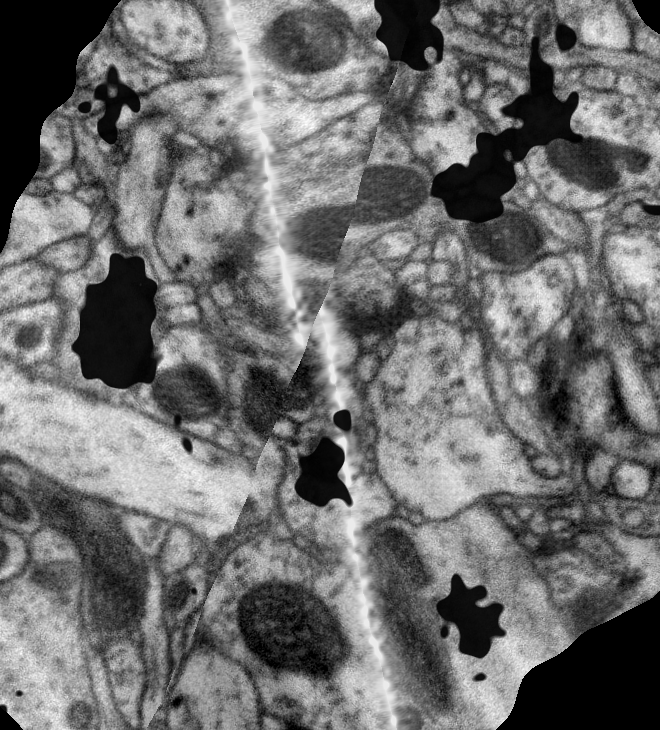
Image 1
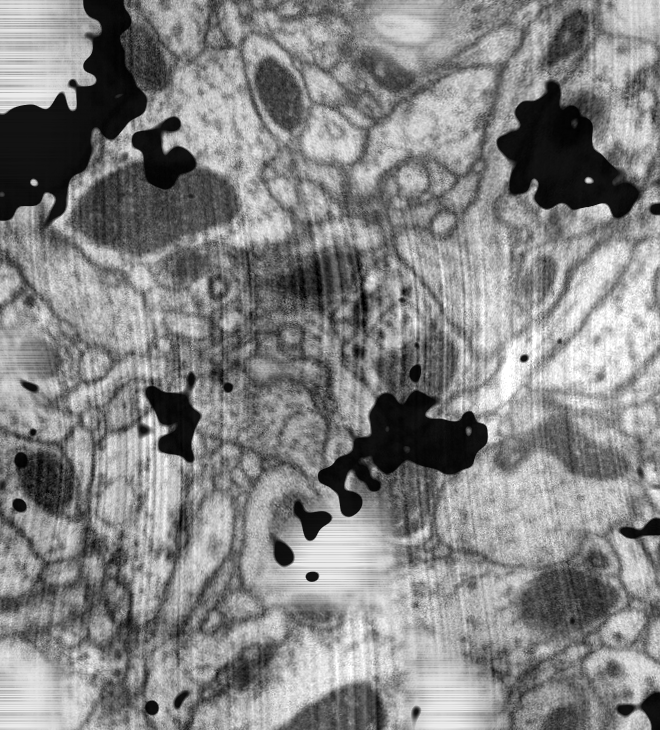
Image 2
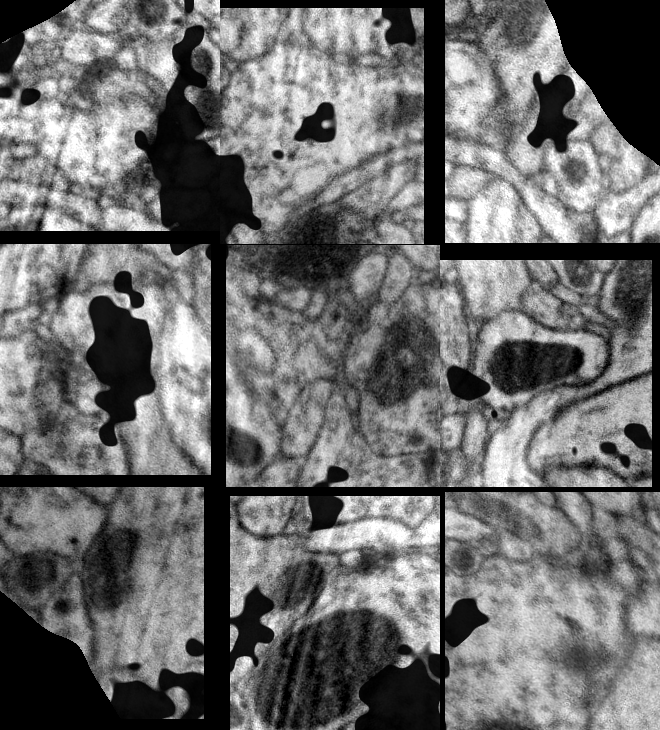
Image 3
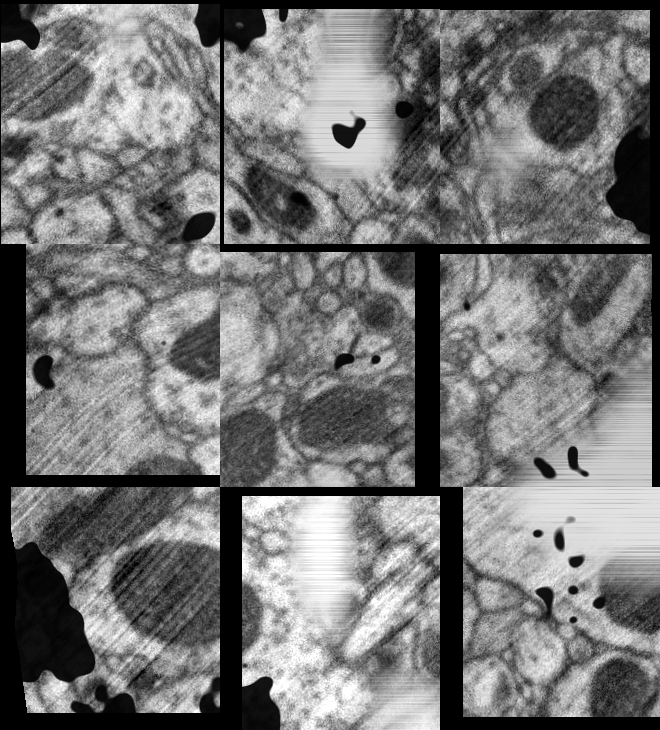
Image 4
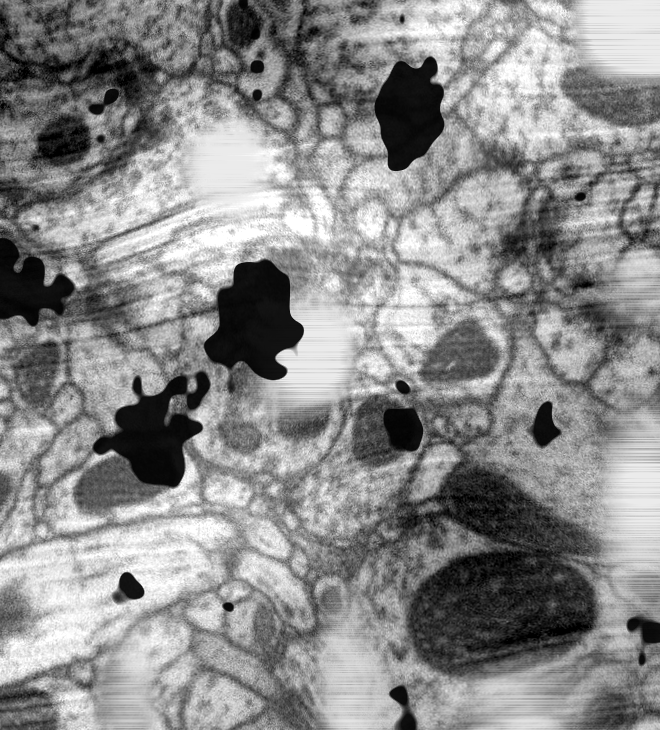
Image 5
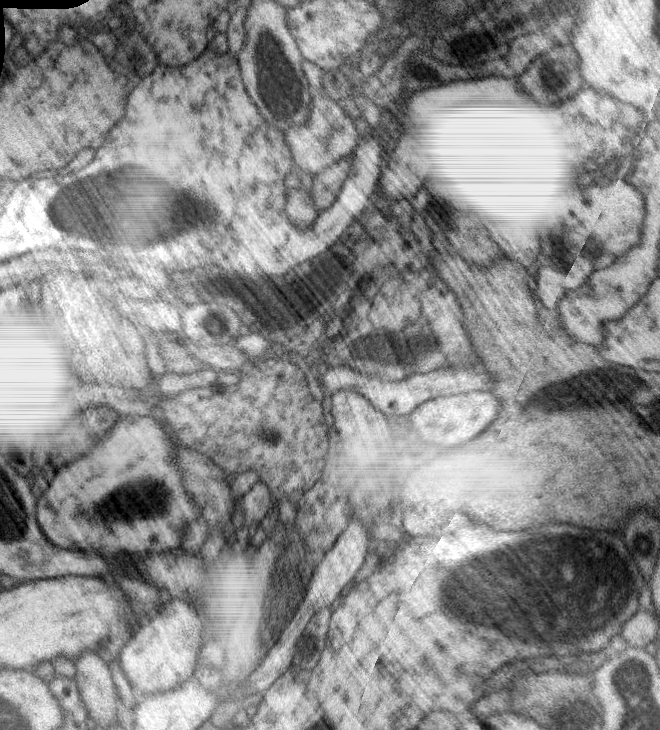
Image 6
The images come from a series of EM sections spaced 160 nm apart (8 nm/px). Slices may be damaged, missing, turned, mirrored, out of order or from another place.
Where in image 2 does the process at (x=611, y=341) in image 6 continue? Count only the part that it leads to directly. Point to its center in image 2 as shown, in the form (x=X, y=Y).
(x=617, y=337)

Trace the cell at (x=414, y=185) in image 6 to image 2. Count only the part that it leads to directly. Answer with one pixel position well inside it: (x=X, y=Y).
(x=412, y=178)

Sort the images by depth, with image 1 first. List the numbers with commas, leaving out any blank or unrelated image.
1, 4, 5, 3, 6, 2

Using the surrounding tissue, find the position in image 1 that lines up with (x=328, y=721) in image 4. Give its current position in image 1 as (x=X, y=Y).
(x=125, y=672)

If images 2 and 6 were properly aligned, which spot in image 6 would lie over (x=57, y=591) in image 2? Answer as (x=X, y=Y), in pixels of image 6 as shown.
(x=31, y=606)

